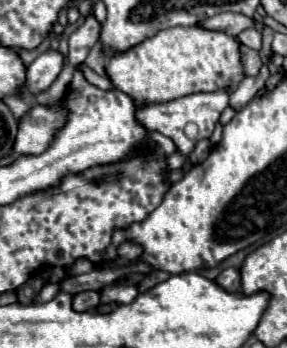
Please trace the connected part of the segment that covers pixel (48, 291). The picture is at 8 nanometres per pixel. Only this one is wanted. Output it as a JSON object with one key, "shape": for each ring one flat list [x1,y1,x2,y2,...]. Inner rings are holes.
{"shape":[[47,283,38,294,37,301,42,303,49,302,57,295,59,290,60,287,57,283,56,284]]}

